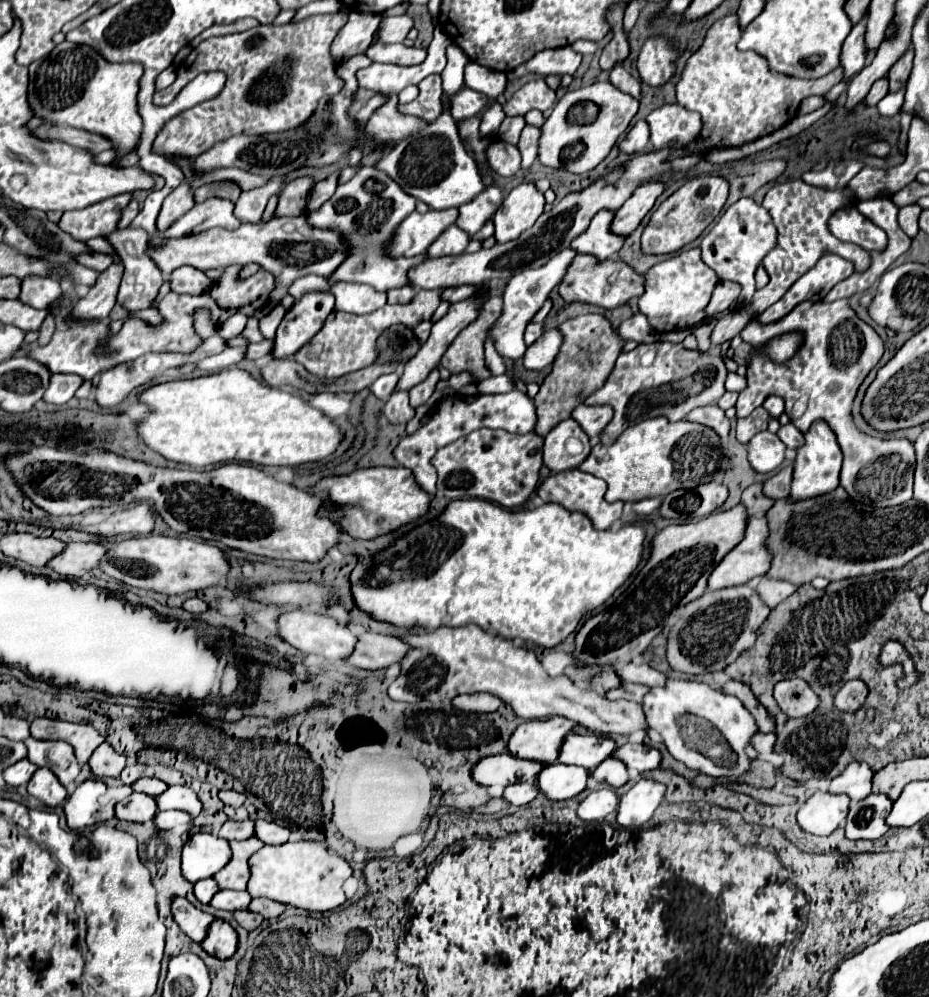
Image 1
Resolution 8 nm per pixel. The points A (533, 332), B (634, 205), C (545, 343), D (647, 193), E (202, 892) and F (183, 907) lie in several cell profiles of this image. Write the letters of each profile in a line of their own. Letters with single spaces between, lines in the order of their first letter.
A
B D
C
E
F

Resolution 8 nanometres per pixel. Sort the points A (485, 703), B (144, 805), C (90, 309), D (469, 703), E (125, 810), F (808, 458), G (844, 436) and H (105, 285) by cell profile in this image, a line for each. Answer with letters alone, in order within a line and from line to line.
A D
B E
C H
F
G

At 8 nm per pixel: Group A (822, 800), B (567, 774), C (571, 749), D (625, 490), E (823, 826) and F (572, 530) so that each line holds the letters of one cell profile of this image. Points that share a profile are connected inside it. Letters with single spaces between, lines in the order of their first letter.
A E
B
C
D
F

